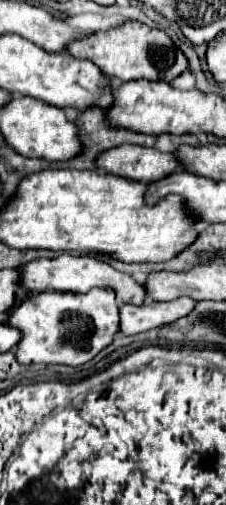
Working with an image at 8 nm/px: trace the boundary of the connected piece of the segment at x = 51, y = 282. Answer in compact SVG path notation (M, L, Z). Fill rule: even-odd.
M61 254L57 258L37 258L35 262L29 262L27 266L19 266L19 274L23 274L23 282L19 286L31 290L31 292L87 292L91 288L113 288L117 298L127 304L143 304L145 302L145 288L137 284L131 276L117 272L113 266L109 266L103 260L97 260L93 256L73 256L73 254Z

